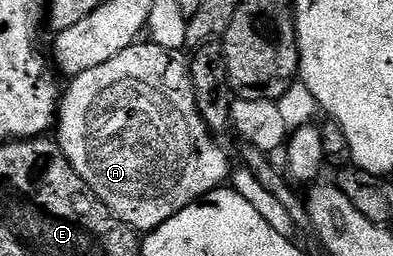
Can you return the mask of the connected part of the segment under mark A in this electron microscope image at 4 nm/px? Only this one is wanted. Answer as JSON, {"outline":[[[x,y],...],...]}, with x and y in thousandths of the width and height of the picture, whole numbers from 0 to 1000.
{"outline":[[[351,164],[323,195],[293,211],[293,227],[262,242],[262,258],[242,258],[211,289],[183,301],[173,316],[176,348],[168,359],[163,348],[150,391],[140,457],[140,543],[155,566],[170,633],[181,633],[181,648],[201,680],[201,695],[211,695],[211,711],[221,711],[221,727],[232,727],[232,742],[288,824],[288,840],[300,844],[316,875],[328,879],[351,914],[394,902],[405,883],[415,883],[415,867],[425,867],[425,852],[455,836],[455,820],[466,820],[481,797],[504,793],[514,773],[529,770],[534,750],[565,730],[588,688],[580,602],[542,551],[550,547],[545,520],[534,516],[506,445],[496,398],[496,352],[481,285],[481,234],[461,215],[458,199],[433,195],[387,164],[372,164],[372,172]]]}

